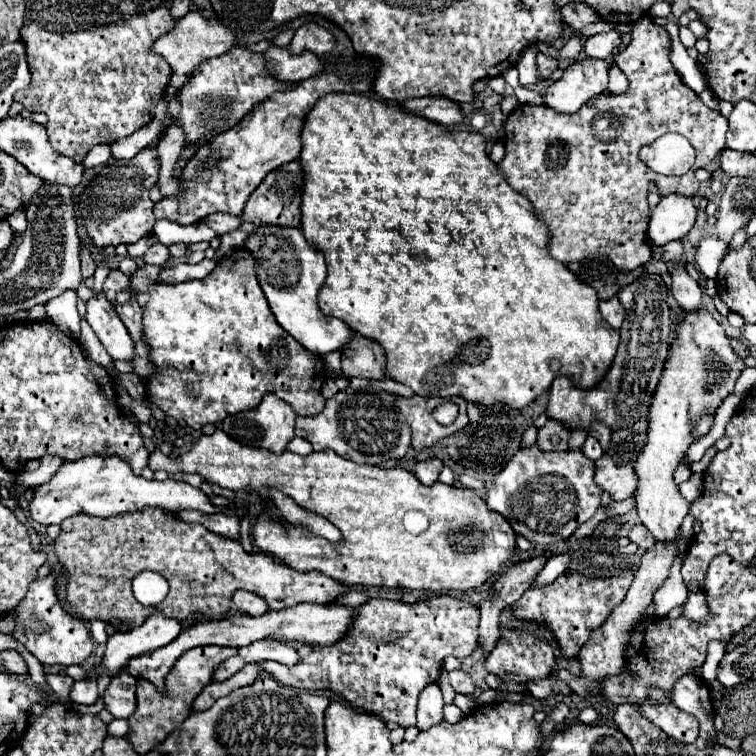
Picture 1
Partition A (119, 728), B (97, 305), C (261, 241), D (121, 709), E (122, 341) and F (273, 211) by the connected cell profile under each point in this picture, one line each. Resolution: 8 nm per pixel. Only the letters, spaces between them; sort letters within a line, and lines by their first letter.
A
B E
C
D
F

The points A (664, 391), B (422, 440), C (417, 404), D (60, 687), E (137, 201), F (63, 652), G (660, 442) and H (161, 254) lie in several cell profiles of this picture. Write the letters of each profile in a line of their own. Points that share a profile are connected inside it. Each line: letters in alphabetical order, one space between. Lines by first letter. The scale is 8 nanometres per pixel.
A G
B C
D
E
F
H

